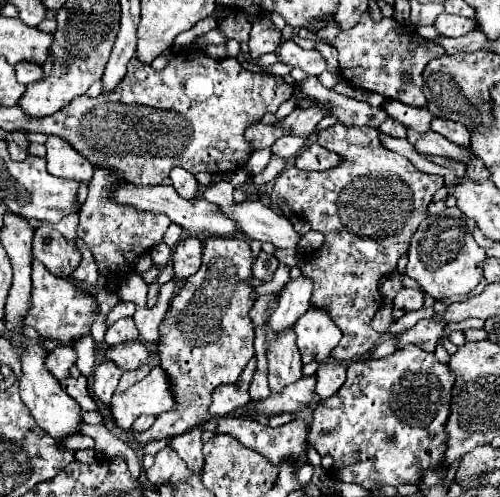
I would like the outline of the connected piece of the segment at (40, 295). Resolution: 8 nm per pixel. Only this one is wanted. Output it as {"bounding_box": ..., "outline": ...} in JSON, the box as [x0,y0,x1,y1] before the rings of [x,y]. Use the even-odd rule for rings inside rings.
{"bounding_box":[26,261,98,345],"outline":[[[32,261],[32,309],[26,325],[32,325],[42,339],[56,339],[63,345],[90,333],[90,325],[98,315],[98,303],[92,295],[78,291],[70,281],[52,275],[40,261]]]}

